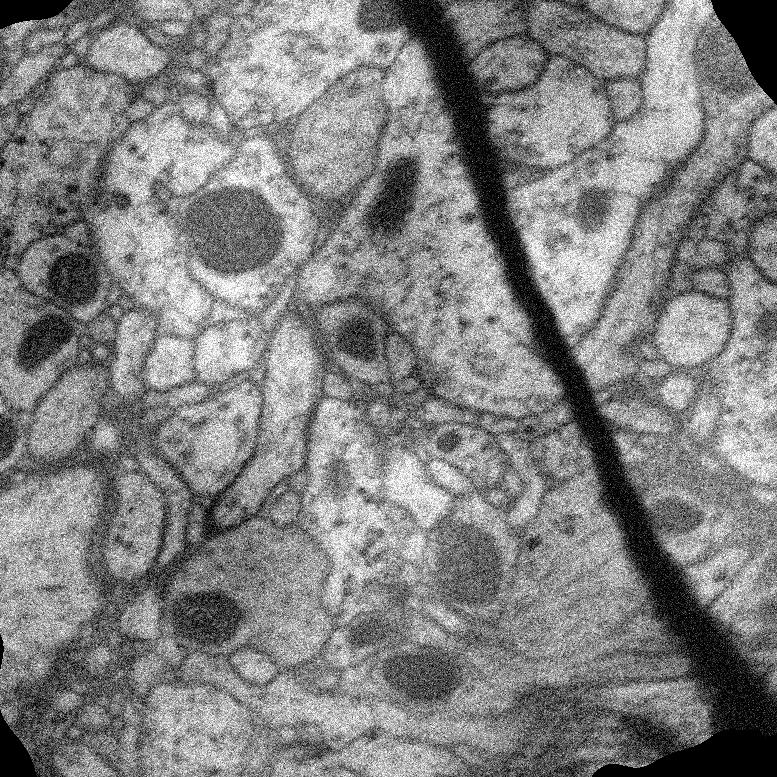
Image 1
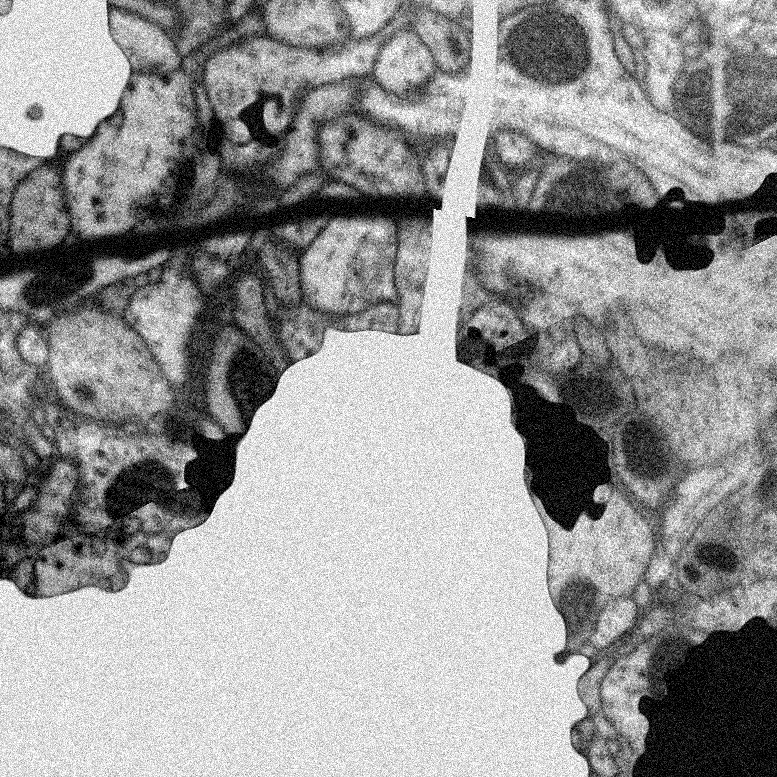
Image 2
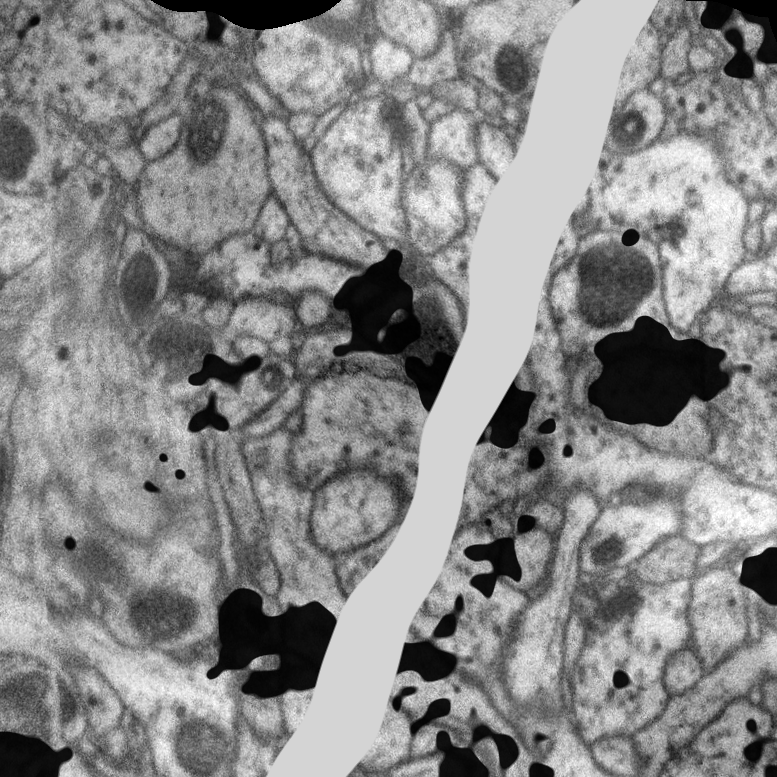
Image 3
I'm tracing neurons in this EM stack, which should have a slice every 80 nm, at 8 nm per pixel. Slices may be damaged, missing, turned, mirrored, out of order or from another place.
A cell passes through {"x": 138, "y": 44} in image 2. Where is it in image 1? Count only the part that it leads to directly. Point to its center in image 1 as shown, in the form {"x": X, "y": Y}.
{"x": 624, "y": 94}

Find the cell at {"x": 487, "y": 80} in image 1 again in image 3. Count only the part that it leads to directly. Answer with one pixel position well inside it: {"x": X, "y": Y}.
{"x": 682, "y": 672}

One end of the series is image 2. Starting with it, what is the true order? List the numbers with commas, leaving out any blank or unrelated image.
2, 3, 1

